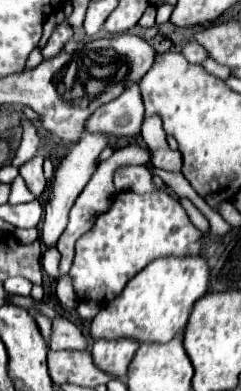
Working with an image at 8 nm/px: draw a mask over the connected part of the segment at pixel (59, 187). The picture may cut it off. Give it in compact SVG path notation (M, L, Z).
M84 133L82 139L74 145L74 149L70 149L70 153L58 163L54 179L52 179L52 187L50 187L50 199L44 207L44 225L42 225L42 243L46 247L56 245L58 237L62 235L62 231L66 229L68 223L68 211L74 205L76 197L82 193L82 189L86 187L86 183L90 181L92 173L98 167L98 157L100 153L108 147L108 135L104 133Z

